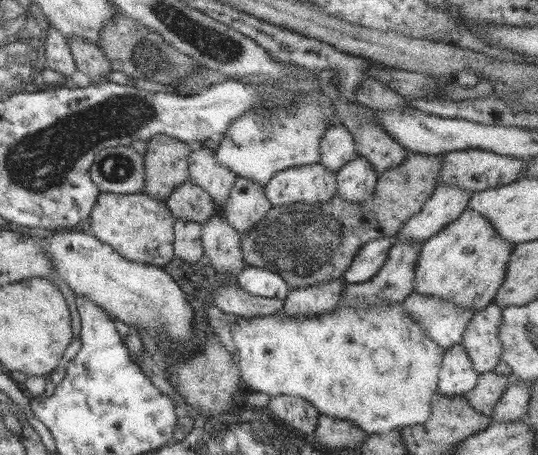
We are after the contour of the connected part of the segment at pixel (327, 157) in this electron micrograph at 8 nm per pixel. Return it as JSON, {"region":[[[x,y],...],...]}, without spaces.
{"region":[[[339,123],[326,129],[326,134],[320,140],[320,163],[337,172],[342,165],[356,159],[357,153],[355,141],[348,128]]]}

